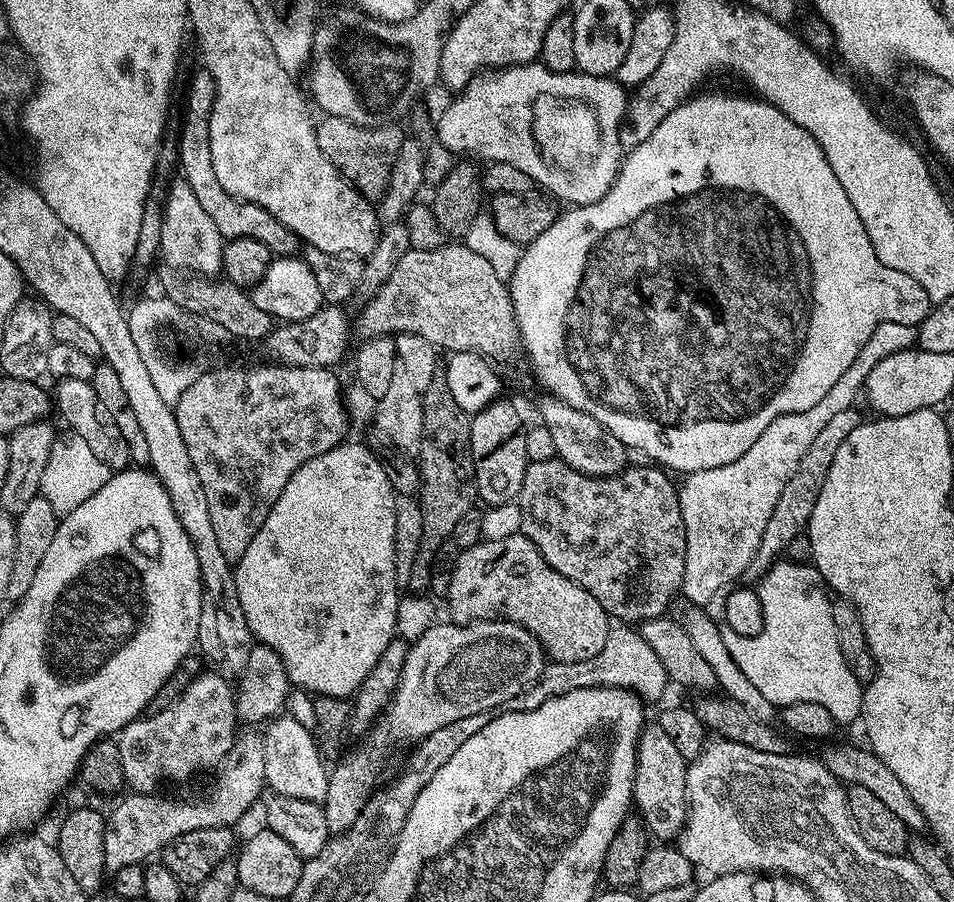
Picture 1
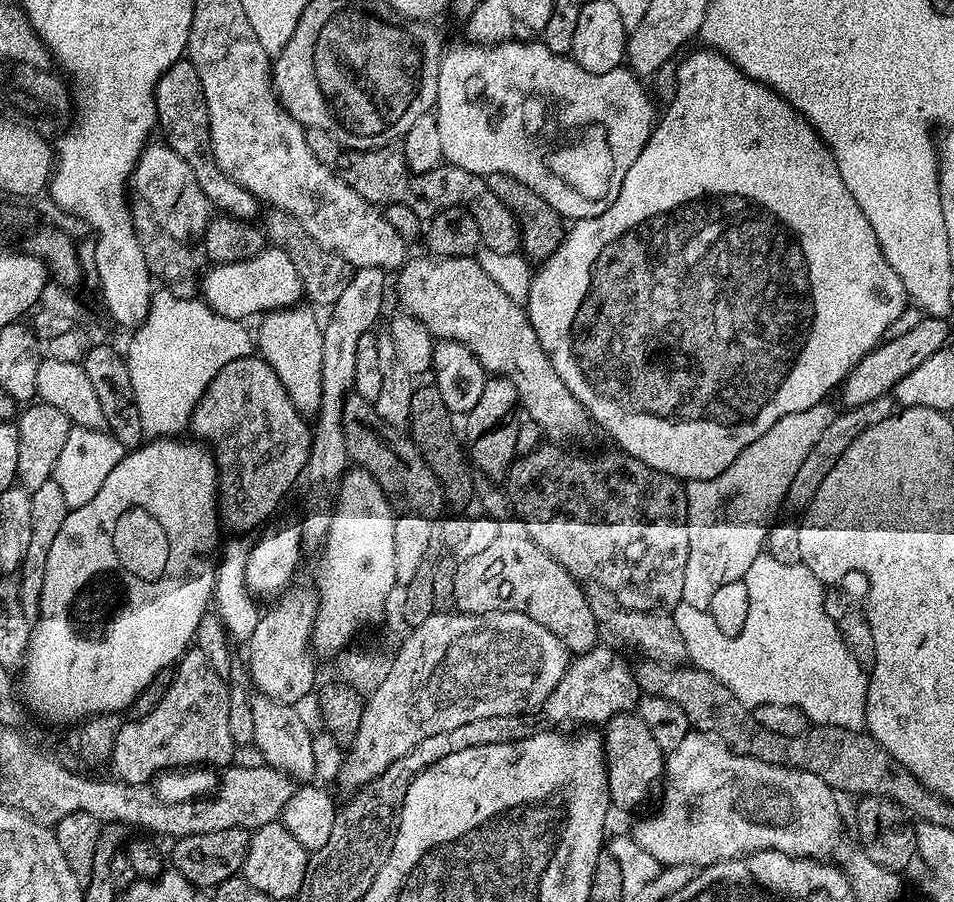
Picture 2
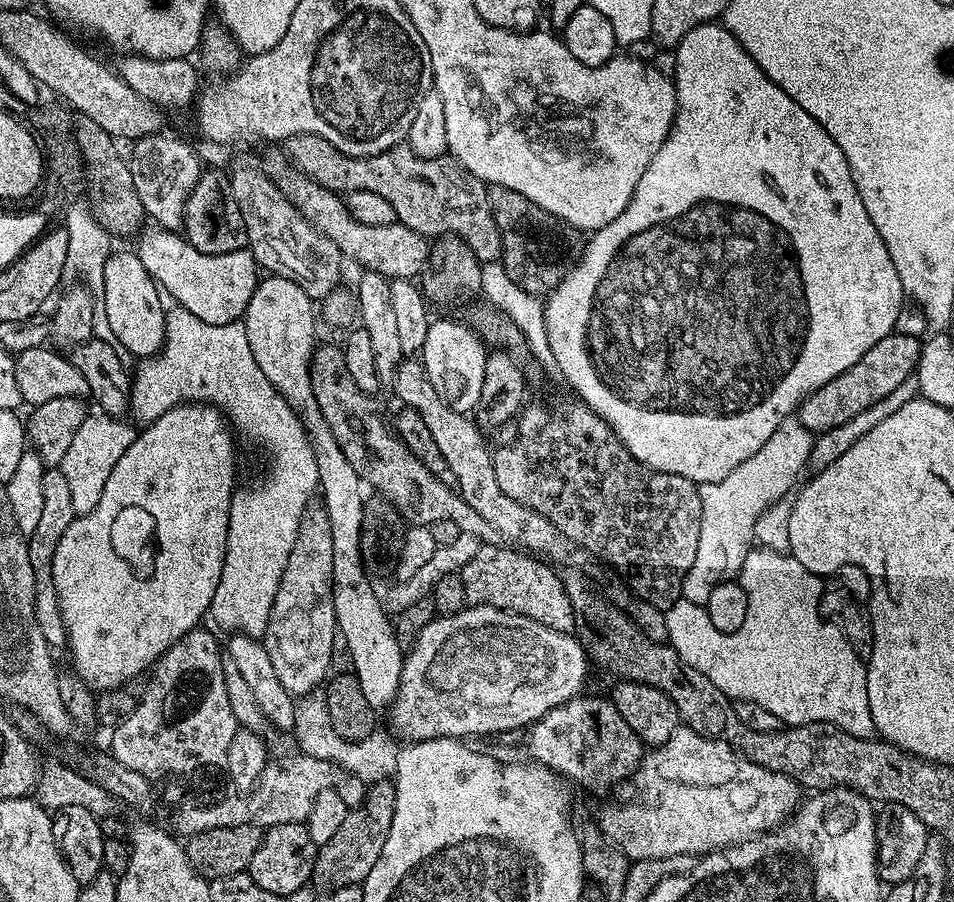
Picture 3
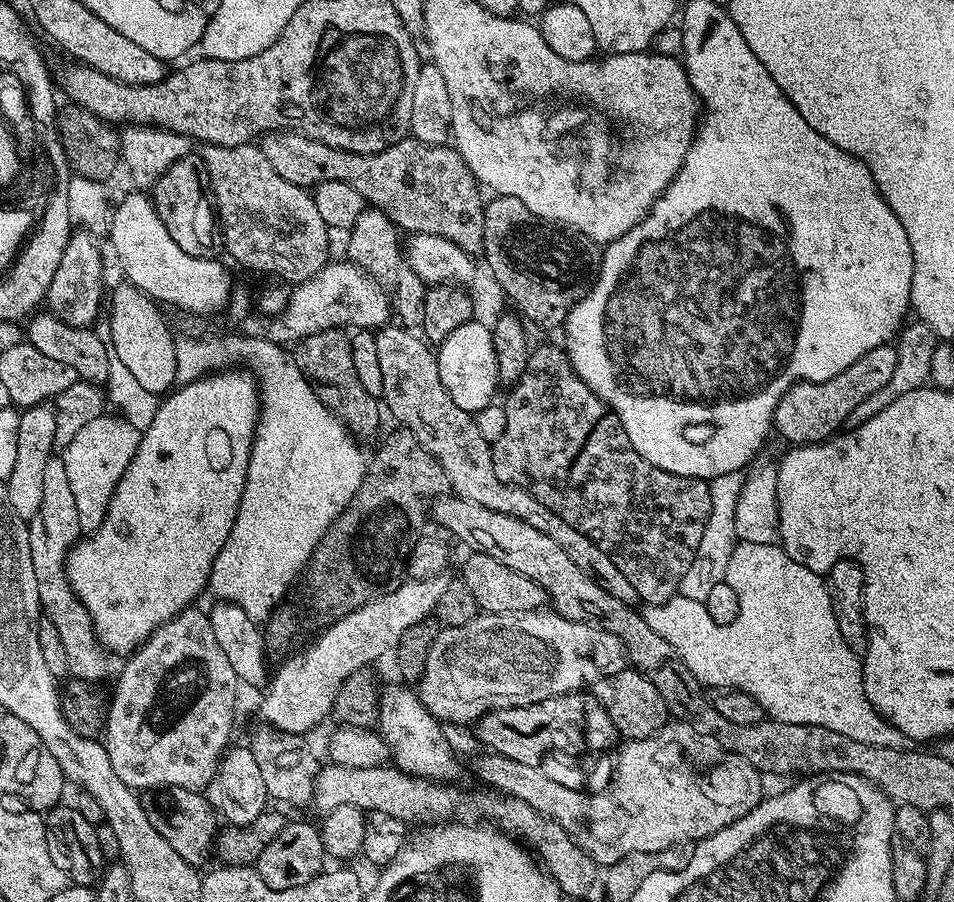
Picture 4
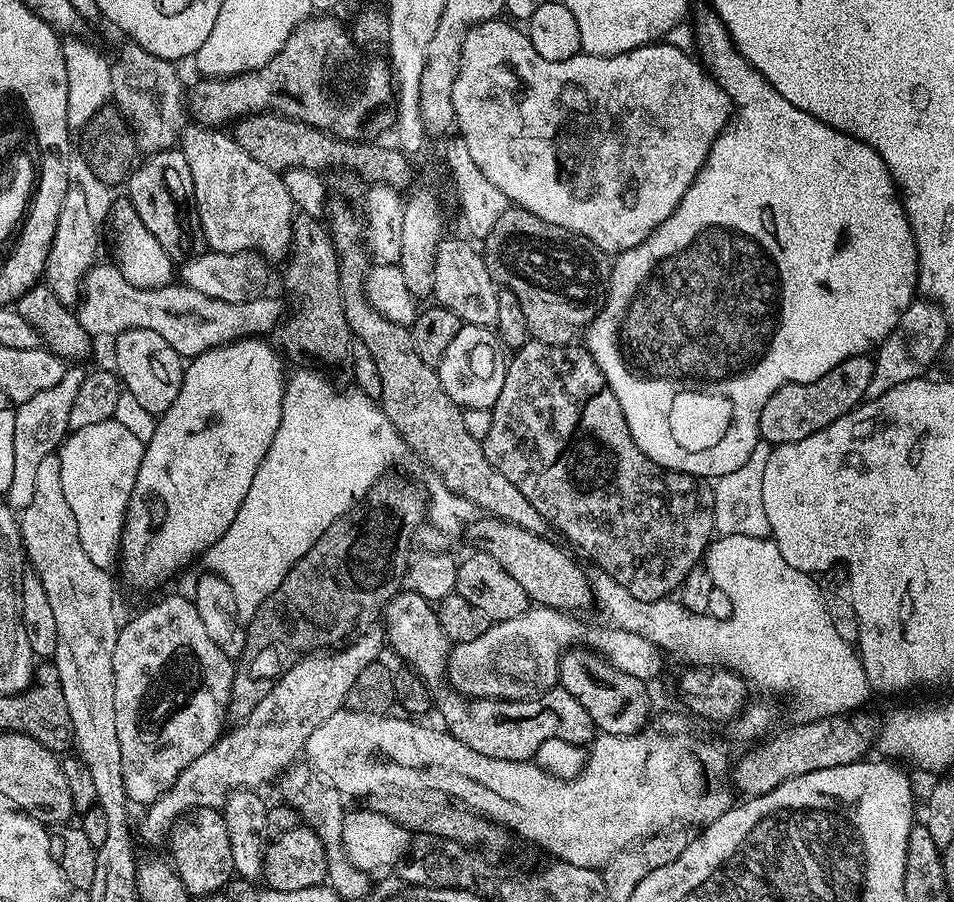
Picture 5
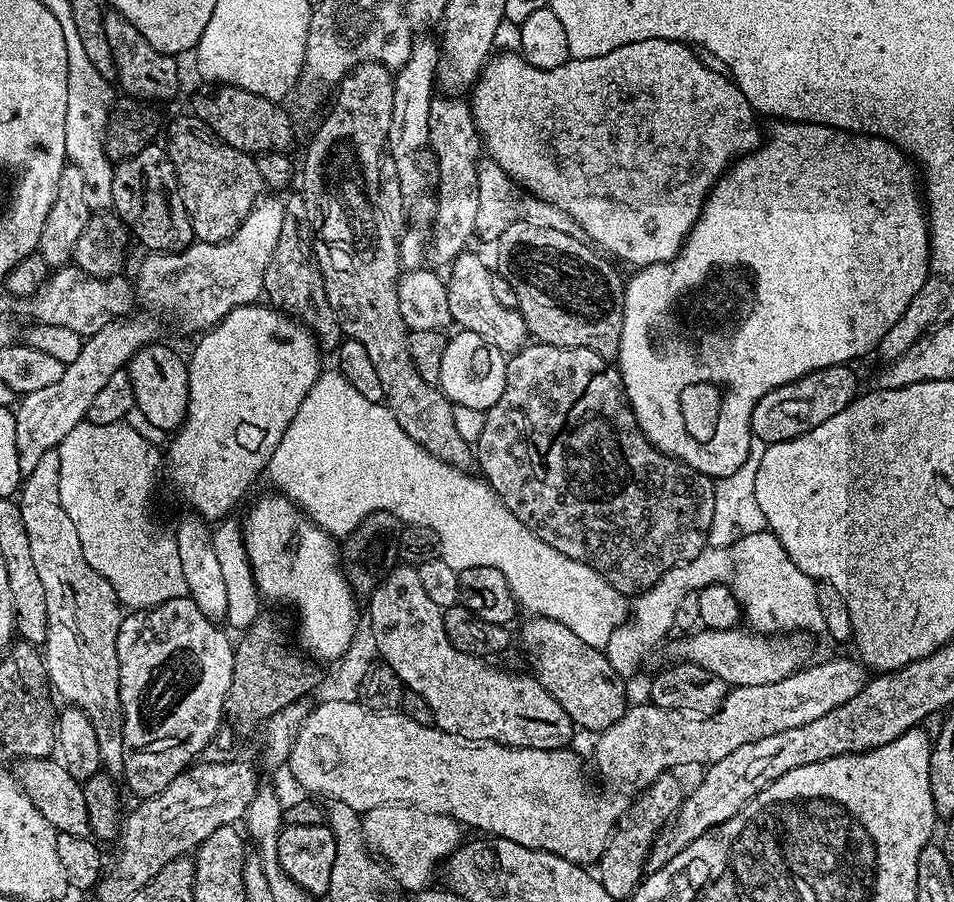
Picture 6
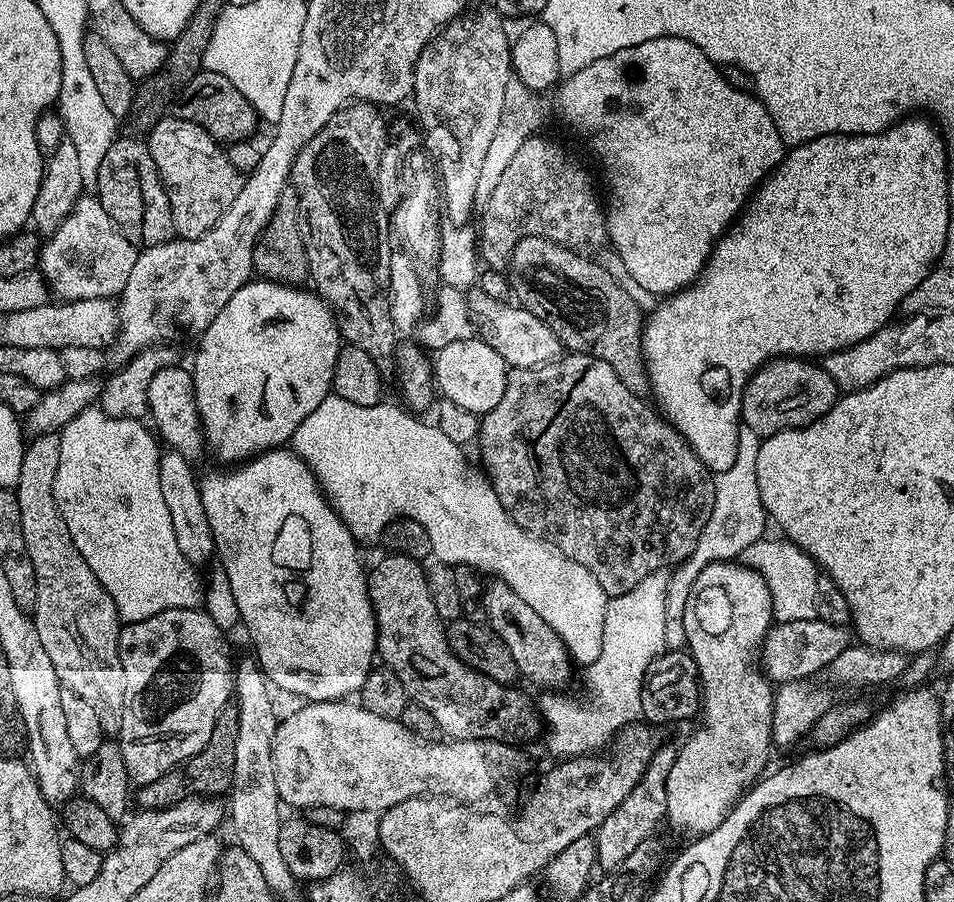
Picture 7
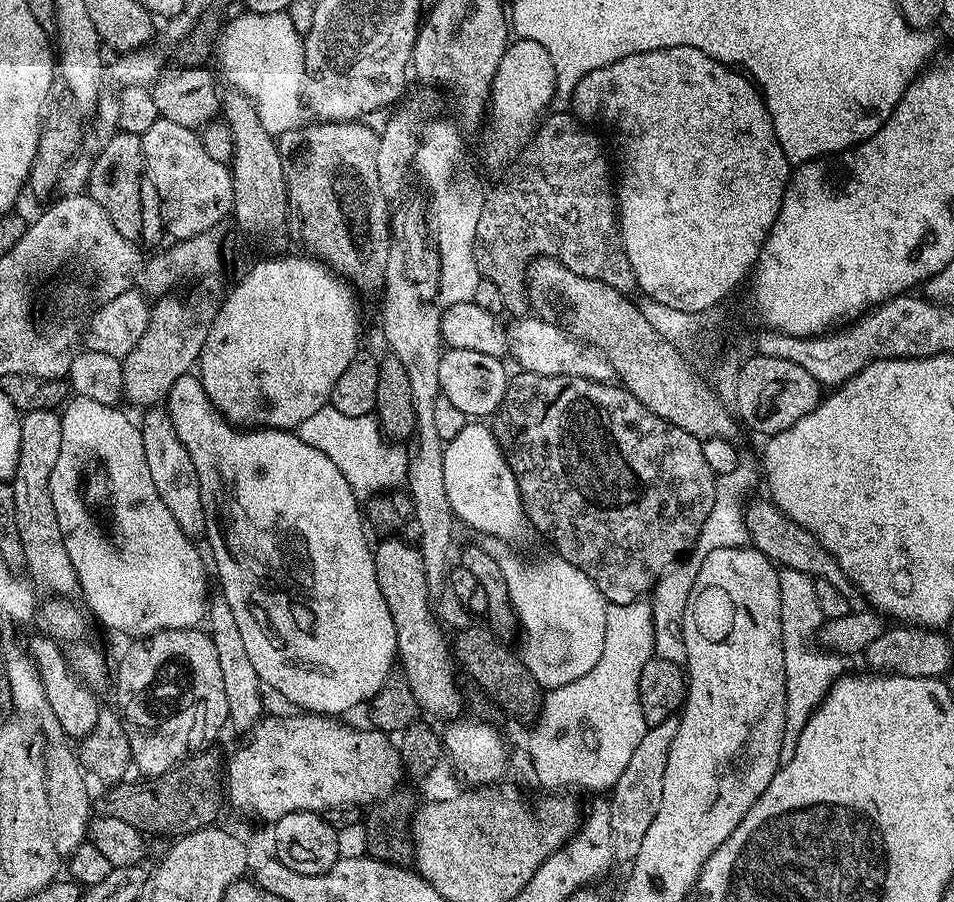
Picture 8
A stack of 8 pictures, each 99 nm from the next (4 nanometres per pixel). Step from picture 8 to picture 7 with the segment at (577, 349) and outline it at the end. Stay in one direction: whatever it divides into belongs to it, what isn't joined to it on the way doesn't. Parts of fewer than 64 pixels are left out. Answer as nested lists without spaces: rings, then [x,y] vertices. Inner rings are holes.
[[[478,286],[473,287],[466,297],[473,329],[478,333],[479,339],[485,340],[491,348],[498,350],[498,354],[502,354],[509,369],[536,368],[539,364],[552,363],[561,355],[560,339],[552,333],[550,326],[534,318],[530,310],[512,302],[490,298],[490,294],[486,294]]]

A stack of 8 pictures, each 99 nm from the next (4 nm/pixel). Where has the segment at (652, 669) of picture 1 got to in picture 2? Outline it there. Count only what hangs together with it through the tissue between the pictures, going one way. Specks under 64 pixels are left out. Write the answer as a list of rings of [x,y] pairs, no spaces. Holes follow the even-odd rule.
[[[597,646],[591,652],[577,655],[569,663],[568,672],[558,682],[552,693],[551,703],[556,704],[556,716],[560,720],[585,720],[588,724],[602,726],[622,712],[633,713],[642,698],[635,673],[624,666],[619,656],[608,648]]]

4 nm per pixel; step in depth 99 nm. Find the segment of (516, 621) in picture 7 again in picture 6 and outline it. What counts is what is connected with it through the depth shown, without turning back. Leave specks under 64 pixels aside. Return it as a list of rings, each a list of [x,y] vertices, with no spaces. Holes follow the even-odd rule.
[[[529,615],[527,619],[528,621],[520,628],[520,644],[528,651],[529,658],[536,664],[534,674],[537,680],[566,710],[573,725],[579,729],[581,727],[588,730],[592,732],[591,734],[599,734],[622,719],[630,707],[630,700],[624,697],[624,688],[620,685],[621,677],[612,668],[607,655],[601,649],[586,646],[586,642],[582,642],[582,638],[574,634],[574,630],[562,626],[562,622],[554,622],[554,618]]]

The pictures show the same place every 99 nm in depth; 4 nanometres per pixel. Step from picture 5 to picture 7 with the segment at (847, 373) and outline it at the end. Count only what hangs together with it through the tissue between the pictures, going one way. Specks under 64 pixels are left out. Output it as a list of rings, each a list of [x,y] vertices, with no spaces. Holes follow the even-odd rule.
[[[777,358],[763,364],[748,379],[742,394],[740,418],[743,427],[763,438],[814,423],[836,405],[837,399],[834,378],[819,363],[808,358]]]

